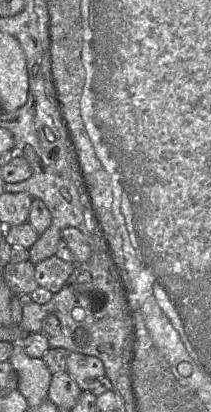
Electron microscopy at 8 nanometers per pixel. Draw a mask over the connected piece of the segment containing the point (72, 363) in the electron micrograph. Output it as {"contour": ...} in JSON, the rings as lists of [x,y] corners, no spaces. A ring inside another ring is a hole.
{"contour":[[[77,352],[68,354],[66,371],[82,391],[91,391],[93,384],[106,376],[104,364],[99,358]]]}

